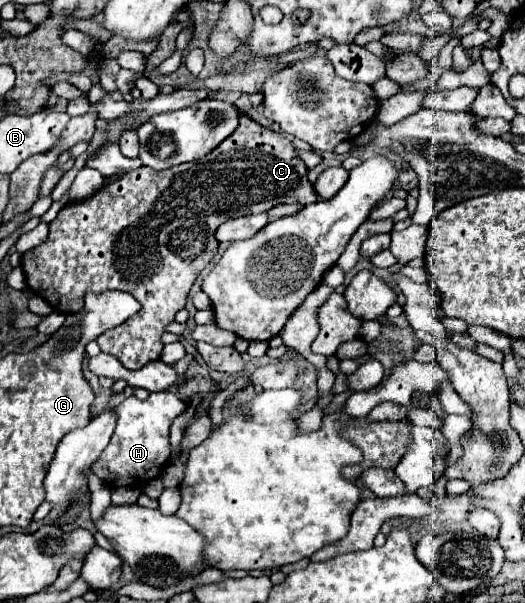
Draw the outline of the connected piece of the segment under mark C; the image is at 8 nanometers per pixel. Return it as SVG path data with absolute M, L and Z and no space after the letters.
M243 114L237 132L233 132L229 140L221 142L209 156L161 172L153 172L145 166L129 170L121 178L107 182L89 200L63 208L49 224L49 238L41 246L25 252L21 264L27 286L31 286L37 296L47 300L53 310L63 314L79 312L85 306L85 296L89 292L101 294L105 290L121 290L131 294L141 304L141 310L123 324L103 332L97 338L97 344L103 352L117 356L125 368L139 370L147 362L161 358L161 336L175 320L177 310L185 306L195 278L217 254L219 242L215 232L223 222L237 216L267 212L279 204L299 202L307 206L317 200L319 198L313 190L313 184L307 180L307 166L299 158L295 144L283 134L265 128L251 118L245 118Z

